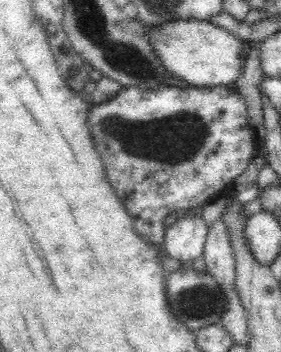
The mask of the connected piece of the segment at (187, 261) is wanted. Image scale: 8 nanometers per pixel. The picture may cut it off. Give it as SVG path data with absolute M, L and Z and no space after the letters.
M198 216L178 218L165 230L163 247L171 258L178 260L182 266L191 265L203 256L203 246L209 227Z

